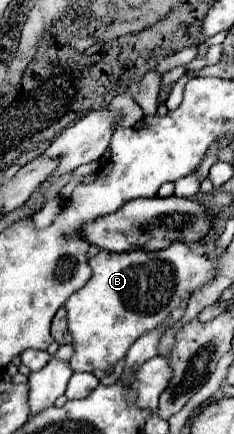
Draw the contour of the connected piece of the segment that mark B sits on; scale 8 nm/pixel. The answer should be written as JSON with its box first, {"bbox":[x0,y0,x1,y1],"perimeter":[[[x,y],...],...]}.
{"bbox":[64,244,218,374],"perimeter":[[[172,244],[158,252],[132,250],[118,254],[102,250],[90,258],[90,266],[94,274],[88,284],[64,304],[74,346],[70,366],[74,372],[102,370],[108,374],[142,334],[156,330],[182,300],[214,280],[218,268],[216,260],[192,252],[188,244]]]}

